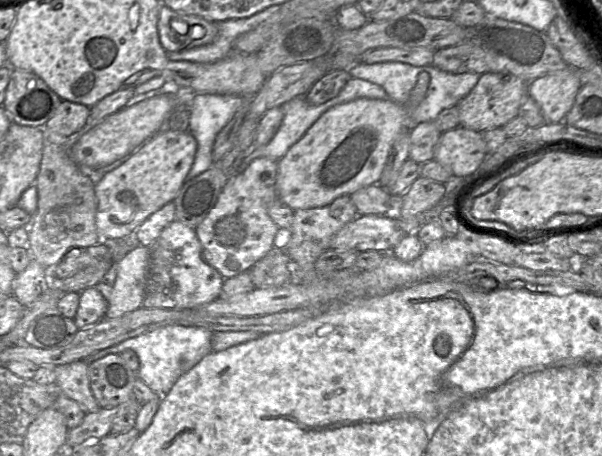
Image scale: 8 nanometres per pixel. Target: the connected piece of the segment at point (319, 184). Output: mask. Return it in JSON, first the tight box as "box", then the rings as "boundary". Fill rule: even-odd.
{"box":[277,73,429,210],"boundary":[[[421,73],[406,104],[389,98],[358,98],[323,113],[277,161],[277,197],[292,210],[324,207],[336,198],[378,184],[397,137],[409,130],[410,113],[425,98],[429,75]]]}

